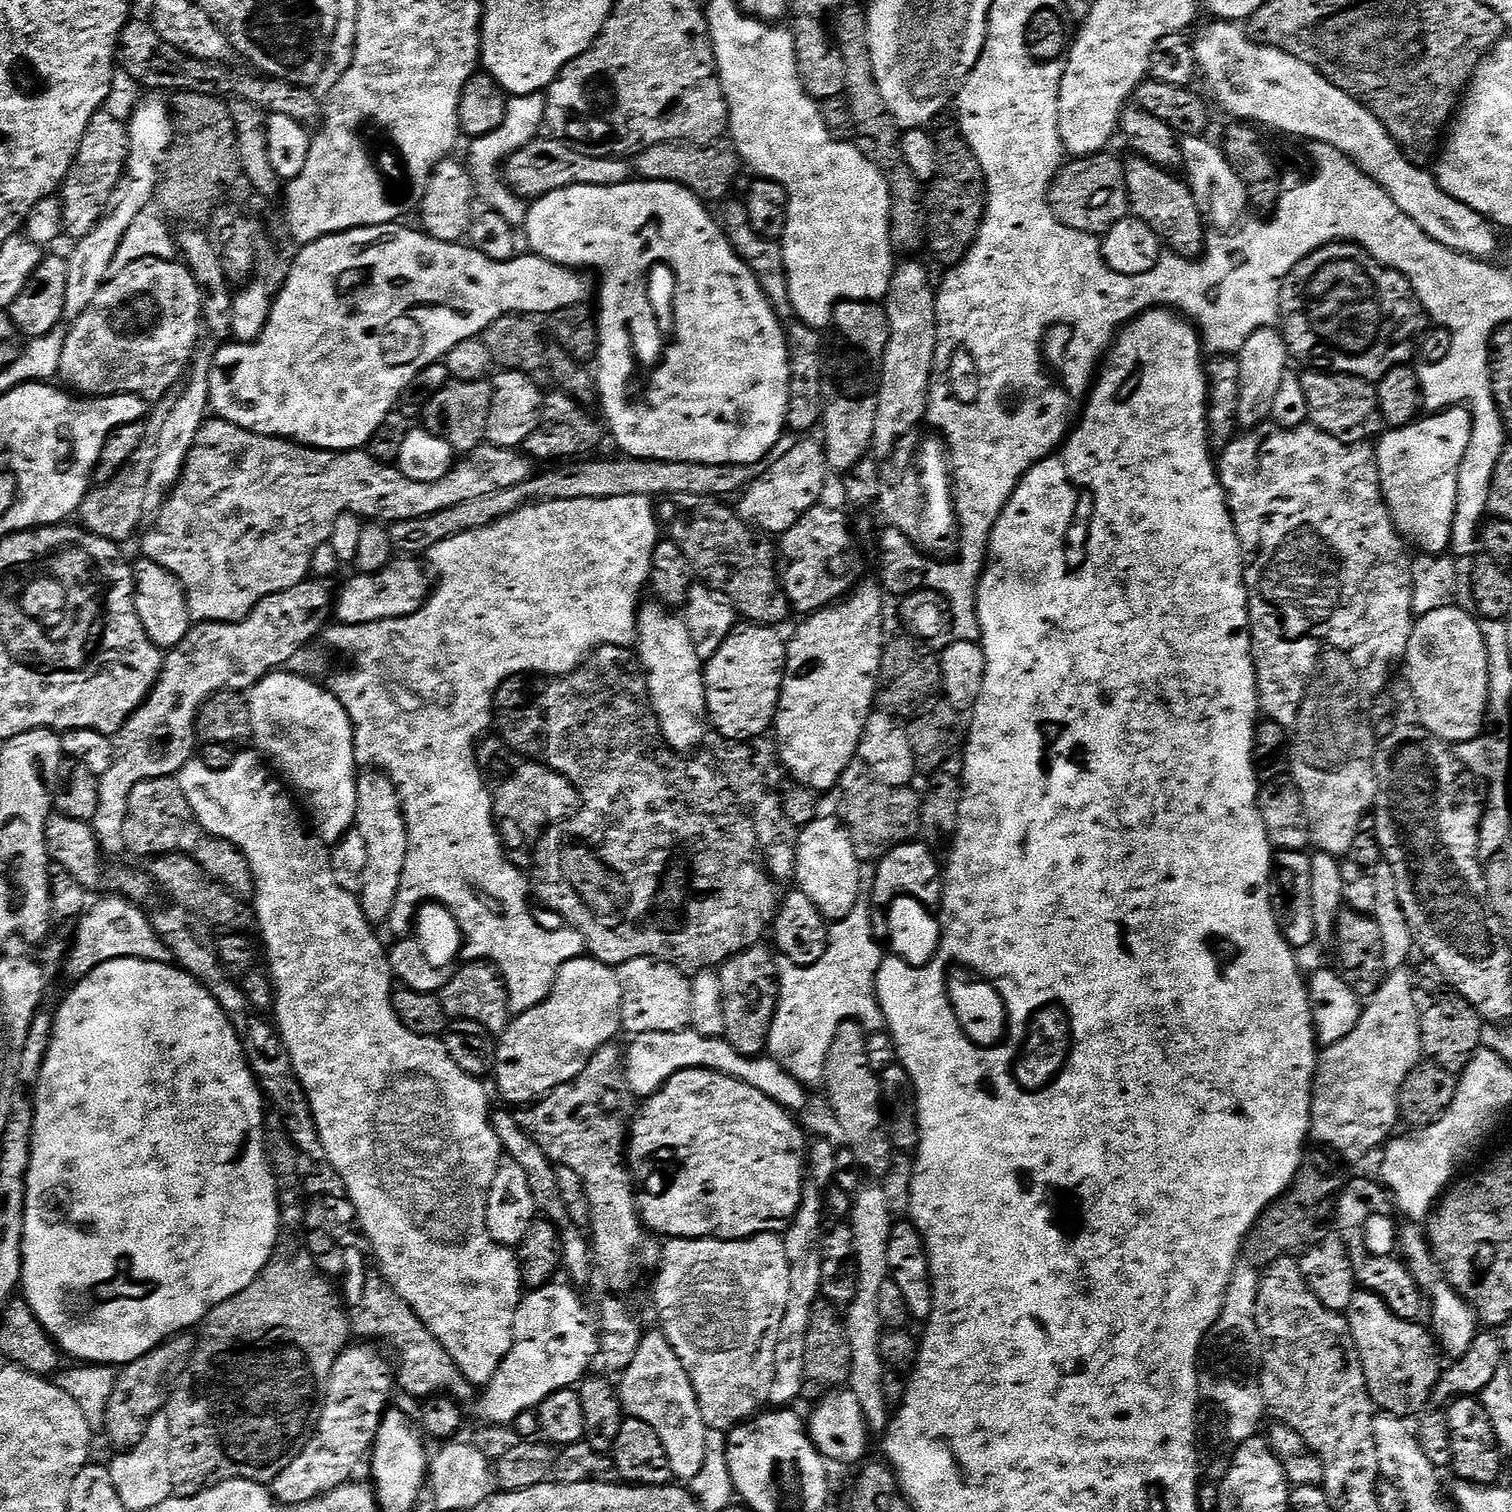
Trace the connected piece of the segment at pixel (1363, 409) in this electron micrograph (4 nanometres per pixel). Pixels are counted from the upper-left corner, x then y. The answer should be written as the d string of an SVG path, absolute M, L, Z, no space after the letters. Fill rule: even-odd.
M1315 370L1305 373L1300 376L1300 380L1306 390L1306 406L1311 427L1347 444L1375 441L1385 431L1386 425L1384 416L1380 413L1375 383L1360 380L1356 376L1341 376Z

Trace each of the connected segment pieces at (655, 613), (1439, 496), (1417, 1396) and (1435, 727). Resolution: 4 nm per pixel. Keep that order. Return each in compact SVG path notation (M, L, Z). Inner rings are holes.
M651 602L652 604L645 603L639 609L638 617L636 620L636 627L638 629L636 634L636 644L638 645L638 659L641 668L644 669L644 675L648 677L648 695L652 698L652 708L656 711L656 717L660 723L660 732L664 735L664 740L667 744L676 749L681 754L691 753L693 750L699 749L699 744L704 740L704 724L706 728L706 721L708 720L708 703L706 702L706 690L704 689L704 665L705 661L701 660L698 650L694 650L694 638L690 638L690 630L688 623L684 621L683 615L674 613L675 611L669 610L665 605L659 602Z
M1467 407L1445 408L1405 428L1385 431L1375 445L1380 489L1392 523L1409 545L1417 544L1419 551L1429 556L1449 551L1459 472L1470 446L1472 425Z
M1358 1290L1346 1313L1354 1334L1372 1403L1381 1413L1419 1417L1429 1407L1442 1371L1442 1352L1436 1337L1423 1323L1407 1320L1388 1308L1388 1301L1372 1290Z
M1453 606L1433 610L1419 617L1412 625L1408 643L1406 681L1413 688L1414 698L1417 699L1421 723L1430 735L1443 740L1449 746L1470 742L1474 737L1479 736L1485 731L1488 716L1488 687L1490 686L1488 651L1486 642L1482 638L1480 620L1471 611L1469 612L1463 612L1460 606Z

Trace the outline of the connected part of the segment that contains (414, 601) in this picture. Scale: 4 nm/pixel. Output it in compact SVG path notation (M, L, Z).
M416 558L400 559L404 560L393 559L380 572L372 575L354 575L353 580L338 592L334 604L335 619L340 624L376 624L380 620L402 619L423 608L430 595L425 565L420 565Z

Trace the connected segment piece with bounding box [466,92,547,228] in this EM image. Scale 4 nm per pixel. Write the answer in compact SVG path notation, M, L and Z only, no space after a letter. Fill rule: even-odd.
M535 92L532 95L520 95L509 97L506 106L506 117L503 118L502 126L491 134L475 137L469 144L468 160L466 167L471 174L472 182L476 187L477 201L485 209L502 214L506 222L512 227L520 228L524 225L527 216L527 203L516 195L507 184L502 175L502 167L509 157L528 145L529 142L539 137L540 128L543 129L545 118L545 93Z

